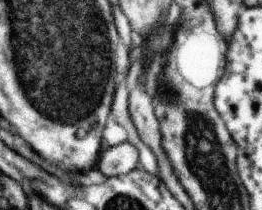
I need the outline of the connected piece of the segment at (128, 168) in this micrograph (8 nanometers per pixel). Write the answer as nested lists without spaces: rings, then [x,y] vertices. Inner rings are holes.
[[[128,142],[106,148],[102,152],[102,164],[98,164],[98,170],[104,177],[126,175],[138,167],[138,150]]]

